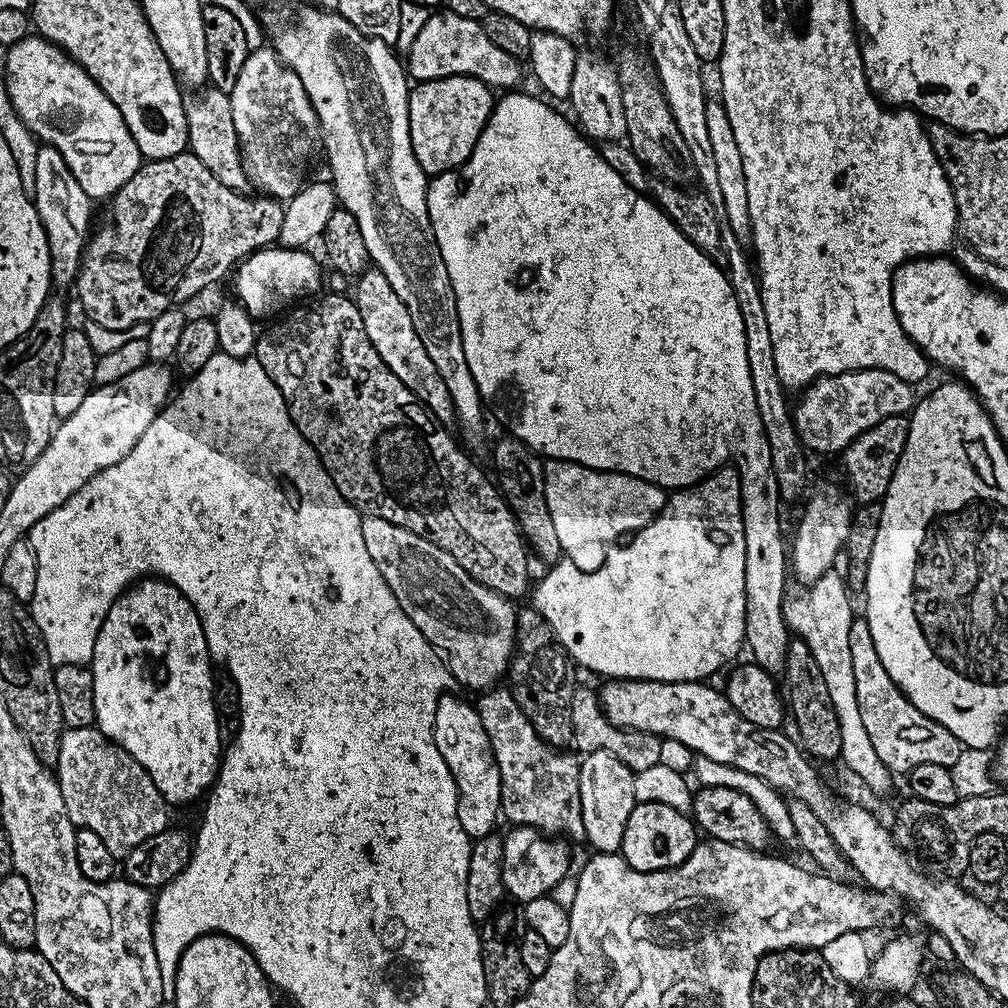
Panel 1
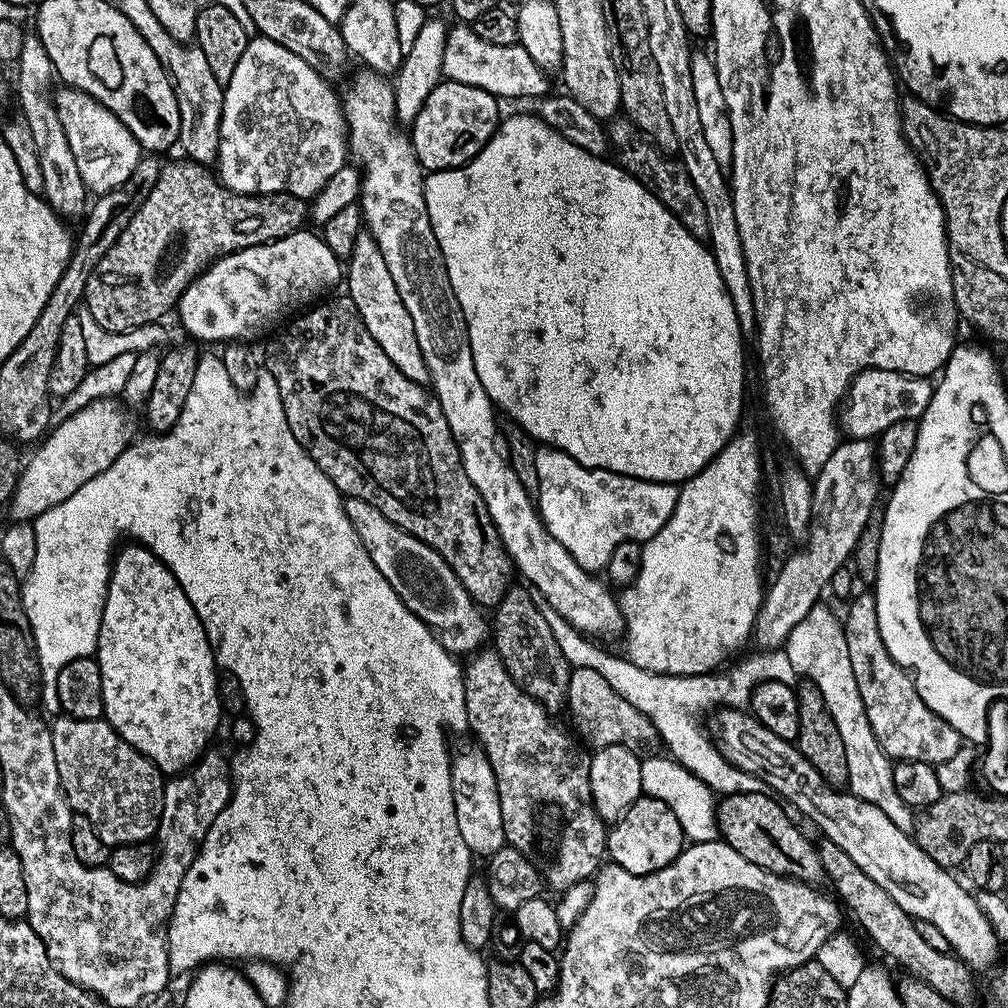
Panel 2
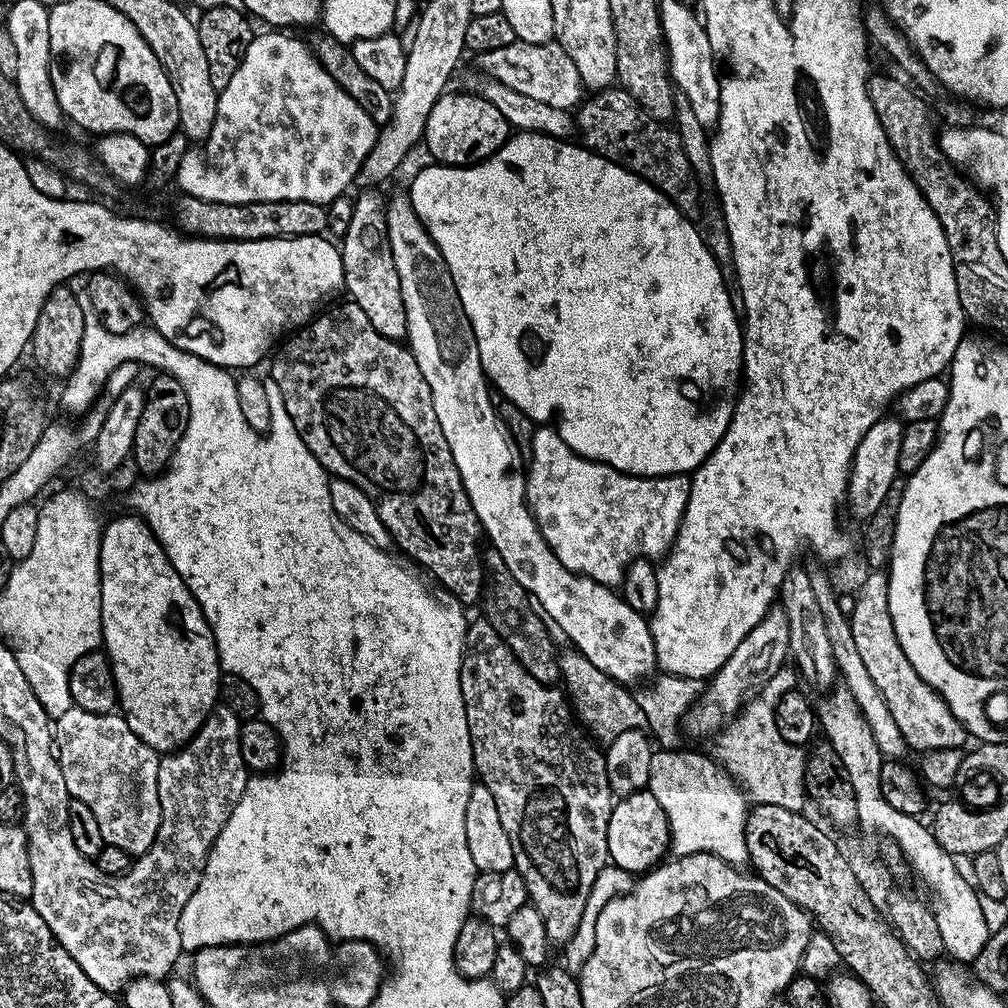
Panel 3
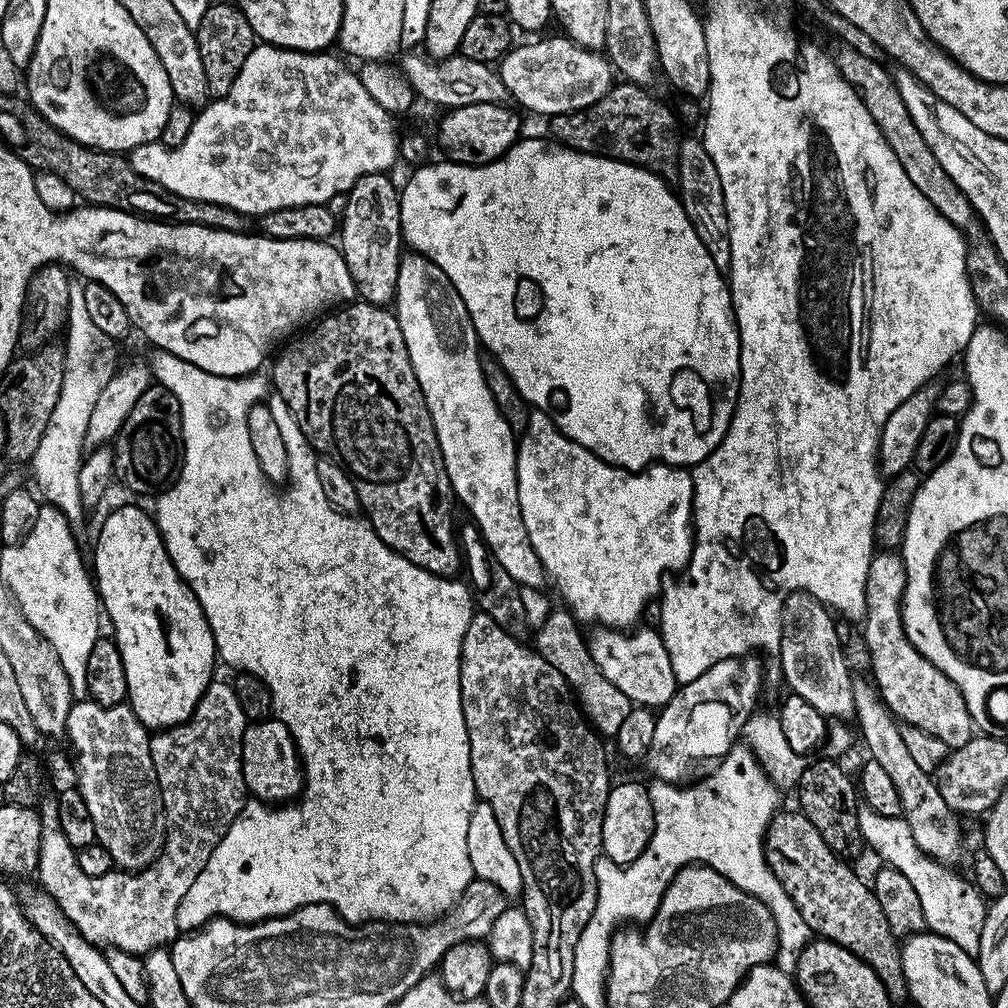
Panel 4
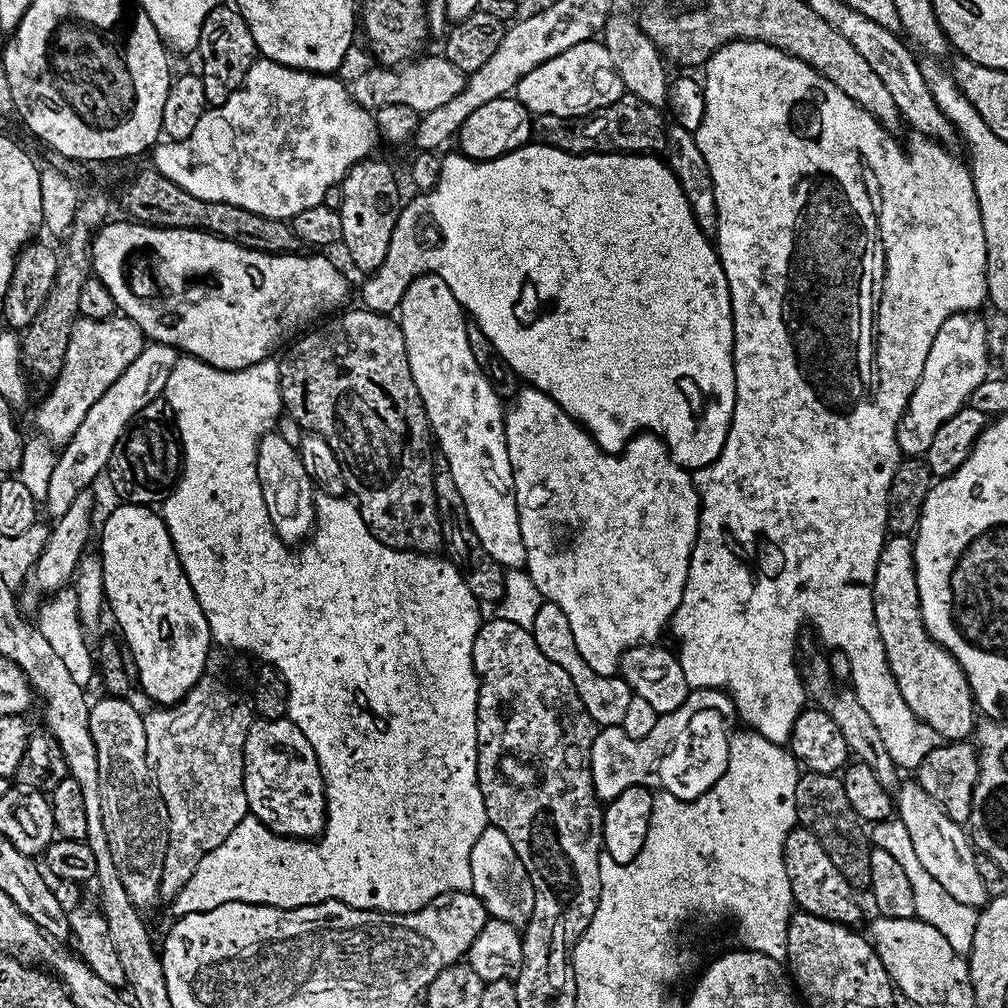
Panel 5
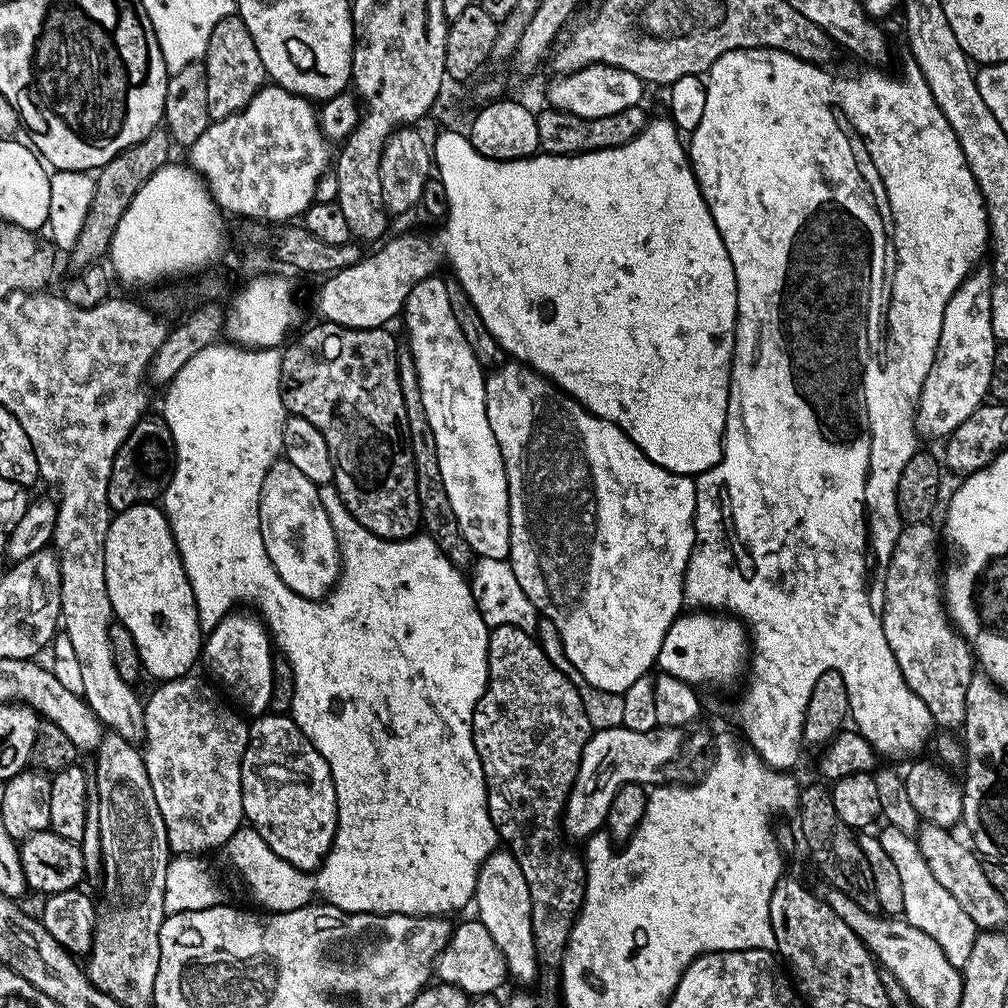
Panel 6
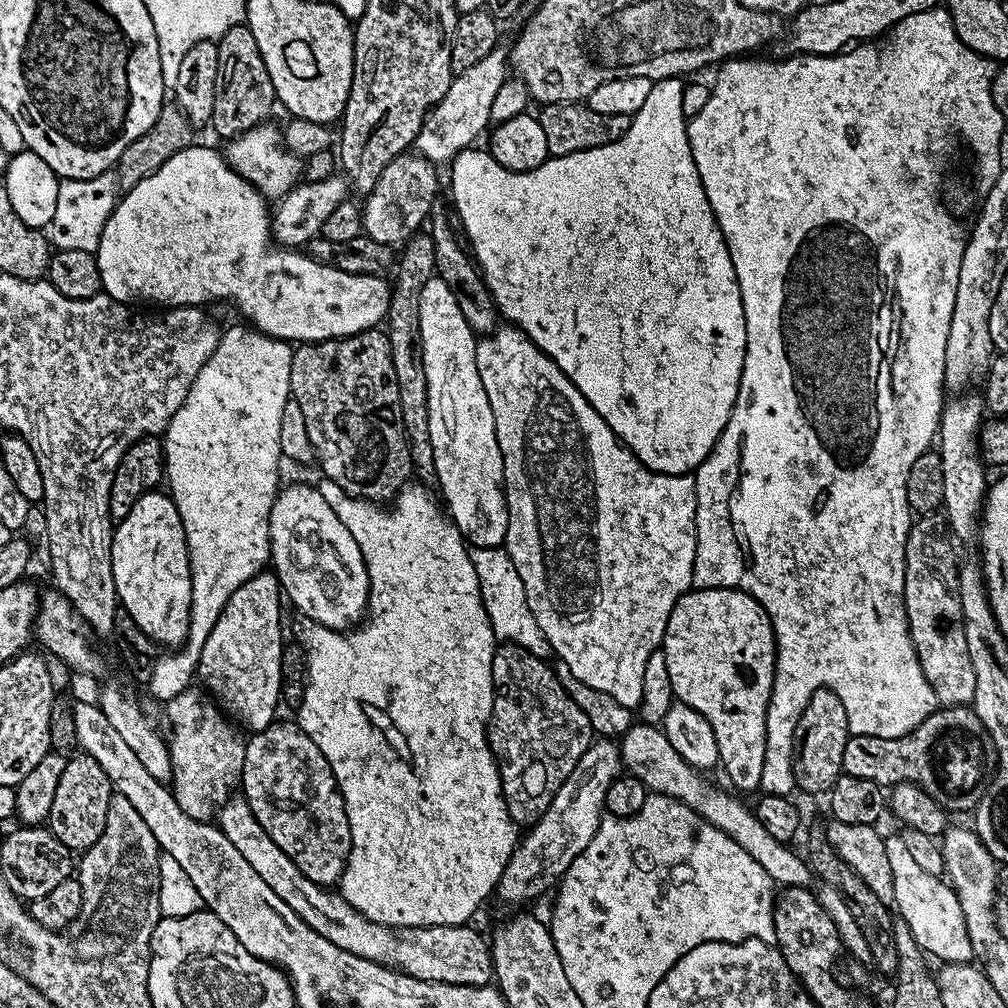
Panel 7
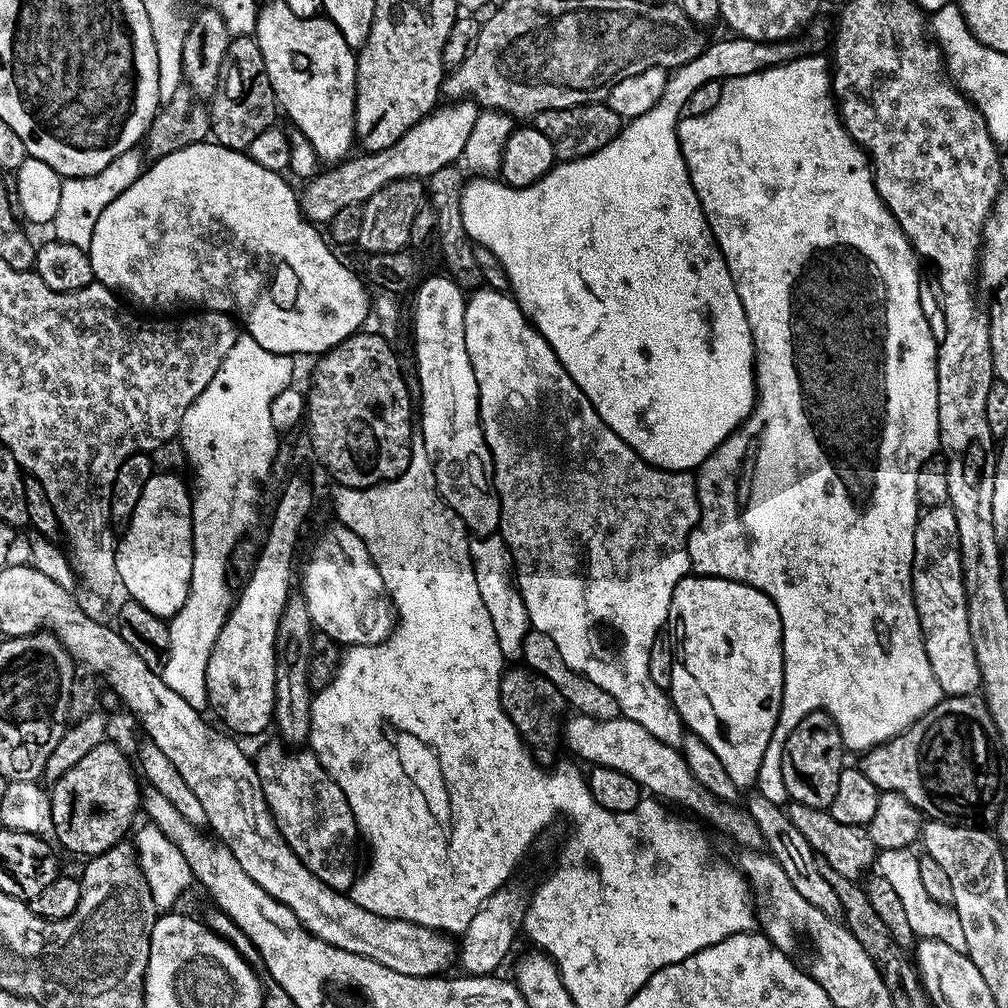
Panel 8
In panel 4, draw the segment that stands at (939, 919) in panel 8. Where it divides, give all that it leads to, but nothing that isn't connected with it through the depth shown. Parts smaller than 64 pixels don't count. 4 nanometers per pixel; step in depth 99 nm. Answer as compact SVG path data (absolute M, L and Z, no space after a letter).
M867 806L859 809L860 833L865 845L873 848L884 859L883 863L893 872L903 876L913 886L914 894L918 894L918 902L922 902L922 914L929 932L954 942L954 946L962 946L962 950L975 953L981 938L982 922L986 911L985 897L971 879L955 876L951 867L941 861L932 859L914 842L910 834L910 826L903 815L883 816Z

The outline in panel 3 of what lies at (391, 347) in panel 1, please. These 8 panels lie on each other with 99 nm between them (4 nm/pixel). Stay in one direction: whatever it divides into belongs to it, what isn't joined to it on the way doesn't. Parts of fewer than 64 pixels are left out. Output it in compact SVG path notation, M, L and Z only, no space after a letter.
M364 190L353 199L354 215L350 218L350 230L342 237L339 245L342 266L344 267L344 288L349 292L351 303L362 306L366 318L382 334L391 340L403 341L408 334L408 323L406 322L406 306L402 302L402 290L398 282L398 270L394 266L394 258L390 250L390 238L386 226L386 196L380 190Z

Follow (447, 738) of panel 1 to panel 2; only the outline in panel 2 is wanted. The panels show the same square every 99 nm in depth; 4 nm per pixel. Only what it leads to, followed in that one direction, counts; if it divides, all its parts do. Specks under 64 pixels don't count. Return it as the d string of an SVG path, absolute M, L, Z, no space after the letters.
M464 748L452 756L452 793L462 842L466 842L473 857L491 858L499 848L505 847L506 841L502 826L502 806L498 806L498 782L494 778L494 766L490 766L483 748Z

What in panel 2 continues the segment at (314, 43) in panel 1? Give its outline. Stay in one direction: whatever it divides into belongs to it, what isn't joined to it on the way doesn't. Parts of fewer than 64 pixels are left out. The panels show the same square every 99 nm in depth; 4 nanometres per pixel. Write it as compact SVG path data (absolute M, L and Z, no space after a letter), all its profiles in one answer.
M361 71L358 74L356 72L347 81L348 89L342 92L342 103L344 117L348 123L348 151L351 159L362 169L363 180L358 199L362 220L367 231L371 232L372 237L378 242L382 258L386 258L386 266L390 266L394 286L398 286L398 294L402 294L402 302L406 302L410 318L414 318L414 334L418 334L418 346L422 346L422 358L426 358L430 388L442 406L442 414L446 414L446 422L460 451L466 478L470 478L478 494L482 494L482 502L486 502L486 510L490 510L490 518L502 538L515 571L519 575L521 572L529 580L527 583L537 593L540 591L544 595L543 603L586 637L616 635L619 637L624 631L624 615L620 613L619 599L614 592L612 596L611 590L599 580L601 578L599 575L582 567L568 553L566 546L562 546L562 542L558 542L548 533L533 497L522 486L518 474L514 474L514 466L510 466L508 448L504 444L498 423L498 412L478 378L478 370L474 370L474 354L470 350L470 334L466 318L462 314L458 294L446 270L438 238L434 238L434 230L430 226L424 197L426 173L412 149L409 133L401 127L396 118L393 81L378 72Z

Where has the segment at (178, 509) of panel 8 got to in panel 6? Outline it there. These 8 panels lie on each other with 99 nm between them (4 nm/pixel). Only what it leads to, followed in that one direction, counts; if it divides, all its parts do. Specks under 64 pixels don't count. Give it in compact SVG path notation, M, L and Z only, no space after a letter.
M149 502L135 504L124 512L115 513L106 534L104 565L112 615L126 626L126 630L130 630L138 646L143 671L147 675L149 672L156 682L177 680L179 676L189 675L202 656L200 615L196 609L192 583L188 581L184 564L180 561L180 551L176 549L176 539L172 537L172 527L168 525L163 507Z

